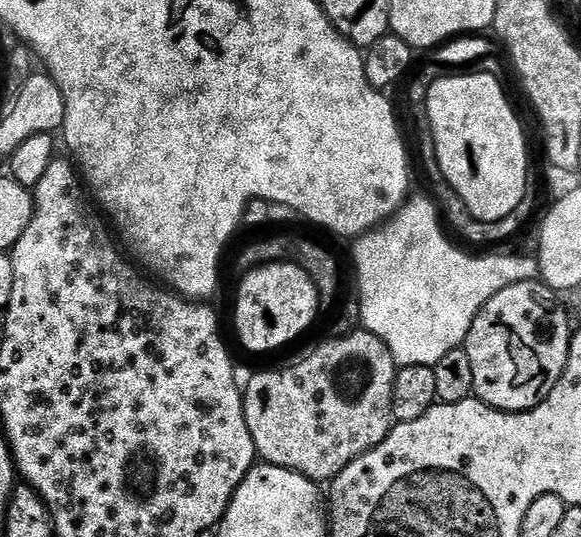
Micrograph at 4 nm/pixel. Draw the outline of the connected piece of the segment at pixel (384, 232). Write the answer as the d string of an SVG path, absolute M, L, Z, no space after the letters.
M414 195L412 199L401 205L395 215L386 220L384 224L368 231L364 236L356 237L353 248L353 264L357 267L357 296L361 299L361 324L364 331L375 334L391 350L391 354L401 366L434 366L448 351L462 347L479 314L481 307L487 303L499 290L503 290L509 284L518 284L520 280L536 280L539 276L539 264L532 255L529 256L468 256L465 252L460 252L451 241L445 237L446 229L443 227L442 217L439 215L439 208L432 199L425 196Z

